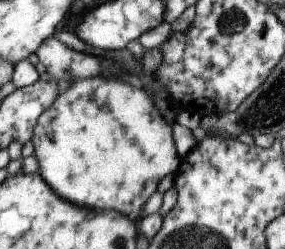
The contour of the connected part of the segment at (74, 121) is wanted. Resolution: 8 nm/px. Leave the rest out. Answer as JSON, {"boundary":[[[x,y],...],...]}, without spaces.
{"boundary":[[[99,74],[69,83],[67,89],[37,118],[30,142],[38,161],[37,172],[52,192],[79,207],[103,211],[113,209],[129,219],[140,217],[141,208],[159,180],[165,175],[173,175],[181,158],[175,152],[171,124],[165,122],[155,108],[151,93],[123,79],[104,78]]]}

